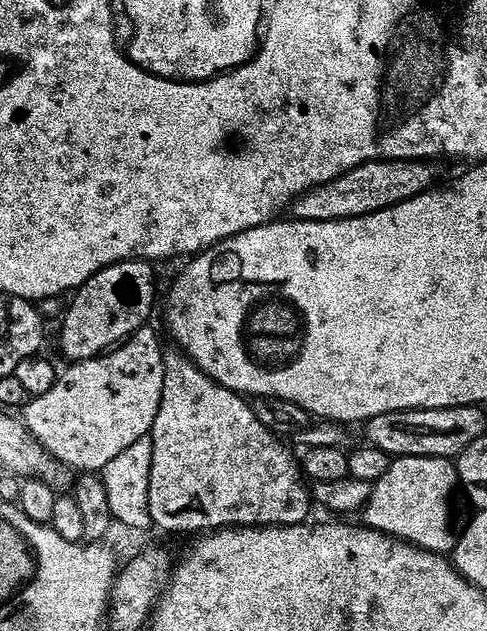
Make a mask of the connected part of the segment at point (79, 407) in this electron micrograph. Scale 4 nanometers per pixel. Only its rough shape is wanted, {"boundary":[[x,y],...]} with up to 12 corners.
{"boundary":[[140,326],[22,406],[75,471],[150,434],[165,349]]}

